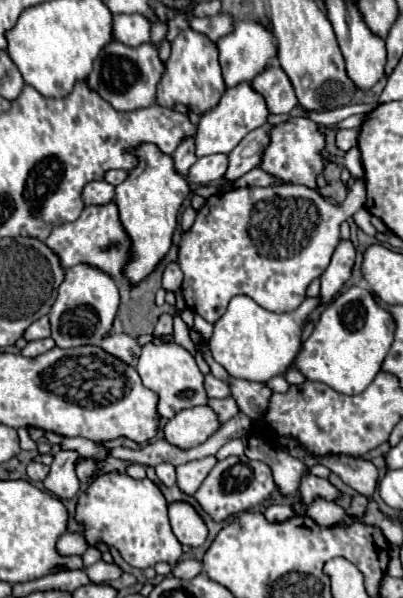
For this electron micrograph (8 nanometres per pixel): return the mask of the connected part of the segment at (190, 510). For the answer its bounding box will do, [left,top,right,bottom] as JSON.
[168,502,208,546]

